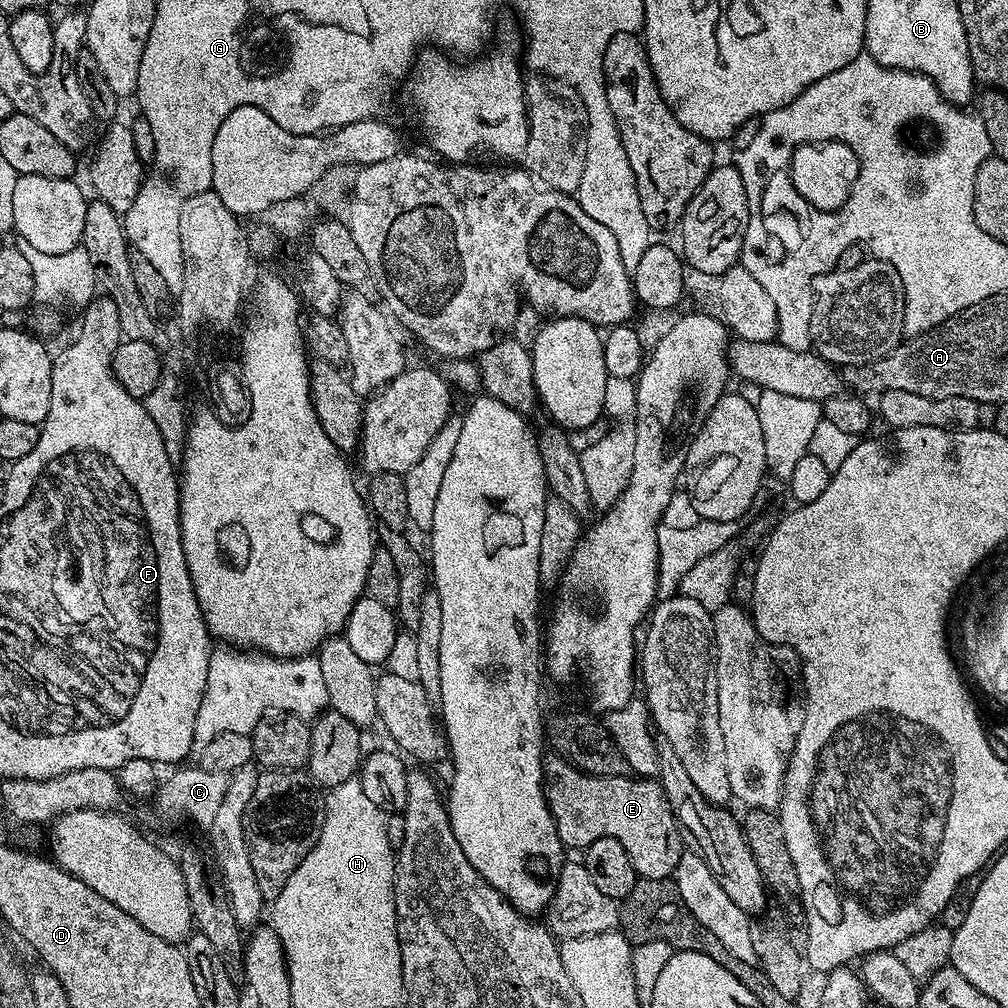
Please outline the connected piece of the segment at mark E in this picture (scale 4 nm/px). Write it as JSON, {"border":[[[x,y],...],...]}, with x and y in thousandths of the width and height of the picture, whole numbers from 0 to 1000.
{"border":[[[545,749],[540,756],[540,787],[544,792],[546,808],[552,816],[554,831],[561,841],[583,841],[585,835],[593,835],[593,831],[609,831],[617,835],[621,847],[625,847],[625,855],[629,855],[632,870],[637,873],[661,873],[670,866],[677,838],[675,829],[677,822],[671,813],[669,800],[661,792],[659,781],[647,772],[622,770],[586,770],[574,766],[565,760],[558,751]]]}

